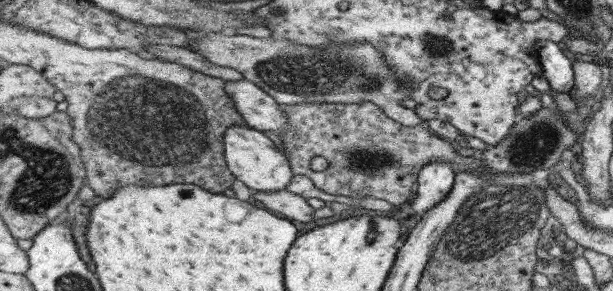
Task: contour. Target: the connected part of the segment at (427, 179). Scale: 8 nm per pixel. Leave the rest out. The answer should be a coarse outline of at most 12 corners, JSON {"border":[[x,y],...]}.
{"border":[[446,160],[420,170],[412,210],[420,217],[454,188],[458,170]]}

